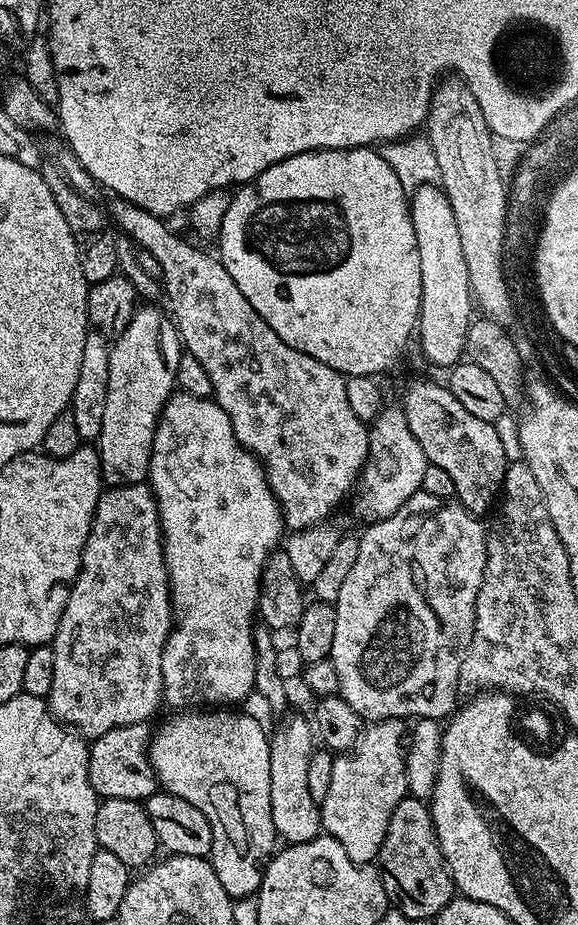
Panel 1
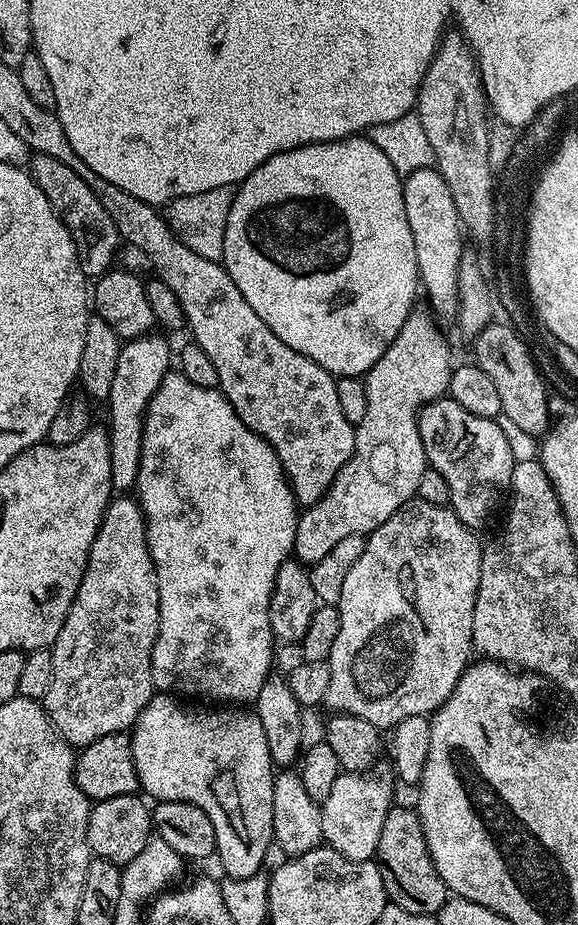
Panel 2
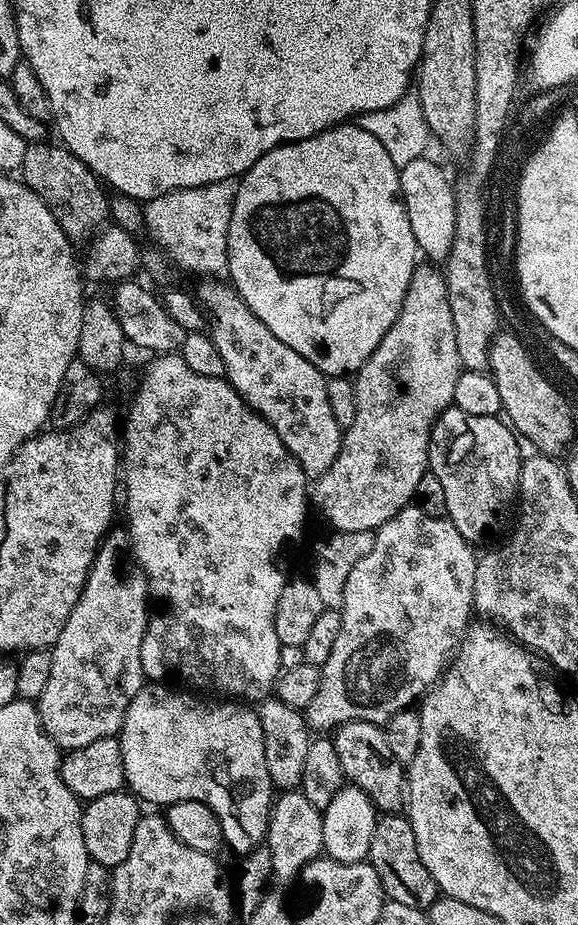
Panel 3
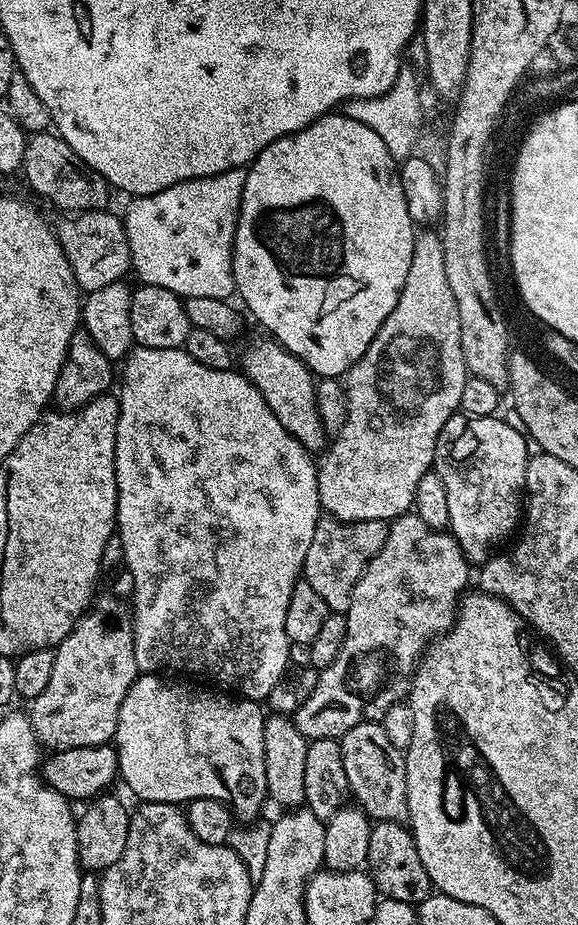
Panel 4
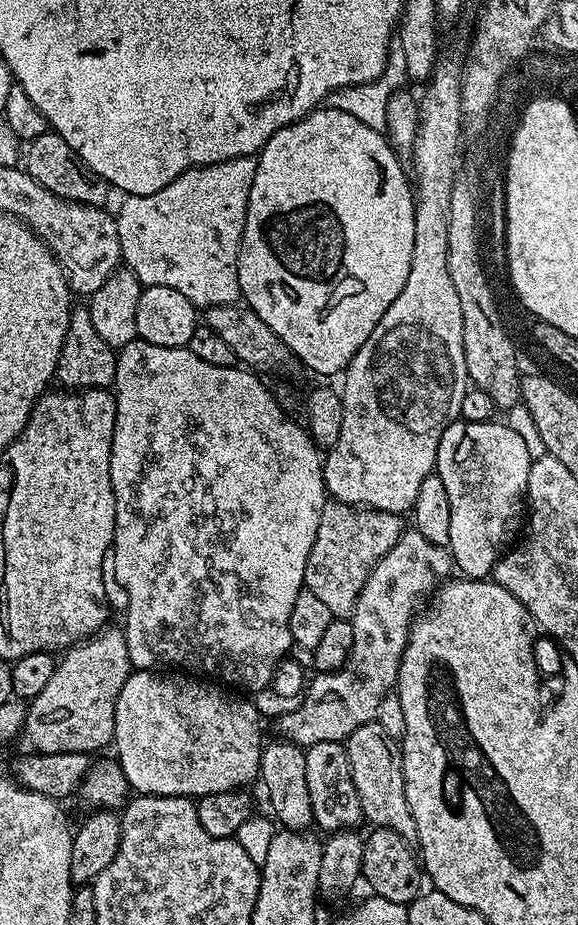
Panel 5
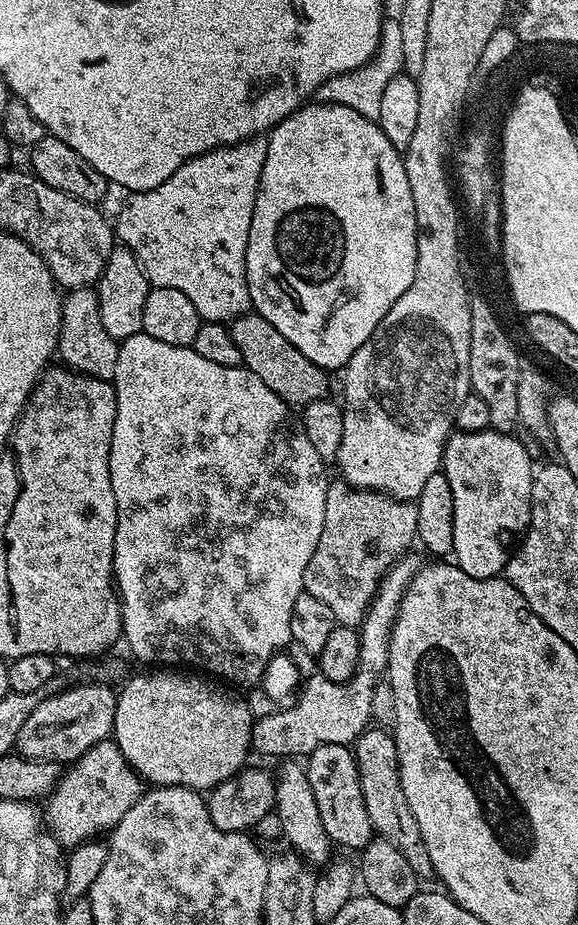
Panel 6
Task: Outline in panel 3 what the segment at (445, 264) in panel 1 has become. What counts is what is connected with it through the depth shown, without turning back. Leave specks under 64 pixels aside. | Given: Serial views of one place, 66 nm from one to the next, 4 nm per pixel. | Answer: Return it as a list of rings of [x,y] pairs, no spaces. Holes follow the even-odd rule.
[[[428,156],[420,157],[401,168],[399,188],[417,249],[423,255],[425,253],[429,261],[442,262],[447,259],[454,238],[455,187],[443,168],[429,158]]]

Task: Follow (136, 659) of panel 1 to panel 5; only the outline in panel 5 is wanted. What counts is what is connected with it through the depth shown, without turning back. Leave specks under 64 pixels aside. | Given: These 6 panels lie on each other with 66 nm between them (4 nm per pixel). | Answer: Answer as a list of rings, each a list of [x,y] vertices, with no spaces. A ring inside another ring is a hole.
[[[105,626],[96,633],[95,636],[89,636],[87,640],[67,649],[59,657],[56,669],[54,670],[54,678],[50,678],[50,683],[43,688],[42,694],[38,694],[27,705],[27,716],[25,718],[23,735],[28,735],[28,740],[33,745],[31,746],[35,751],[45,752],[46,754],[66,754],[67,752],[87,752],[89,754],[95,754],[99,748],[104,748],[113,743],[112,735],[114,734],[114,714],[115,703],[118,700],[119,691],[122,690],[123,684],[126,682],[129,673],[133,671],[132,663],[128,661],[128,647],[126,646],[126,638],[123,631],[118,627]]]

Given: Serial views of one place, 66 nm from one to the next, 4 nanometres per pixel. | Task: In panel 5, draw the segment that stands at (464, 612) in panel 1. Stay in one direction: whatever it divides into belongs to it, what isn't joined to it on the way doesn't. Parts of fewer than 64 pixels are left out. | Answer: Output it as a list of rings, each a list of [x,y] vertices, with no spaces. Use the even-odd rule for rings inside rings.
[[[415,530],[403,532],[400,541],[372,567],[372,573],[366,580],[366,586],[362,588],[362,594],[358,594],[358,602],[350,617],[354,626],[354,646],[350,646],[350,658],[337,672],[313,675],[312,685],[309,686],[308,693],[303,693],[298,710],[290,710],[290,714],[275,721],[276,728],[280,731],[277,733],[283,739],[299,744],[306,750],[318,742],[347,741],[348,736],[358,730],[358,726],[373,723],[382,698],[389,696],[396,687],[402,654],[406,650],[408,631],[412,628],[414,617],[453,572],[452,553],[445,545],[429,542]]]

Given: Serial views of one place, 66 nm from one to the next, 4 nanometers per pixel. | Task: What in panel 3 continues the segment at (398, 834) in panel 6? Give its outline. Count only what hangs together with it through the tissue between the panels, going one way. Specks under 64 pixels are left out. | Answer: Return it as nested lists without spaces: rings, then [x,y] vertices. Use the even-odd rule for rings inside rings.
[[[346,722],[335,729],[331,737],[338,758],[342,758],[344,779],[353,788],[361,788],[376,807],[377,813],[396,814],[406,804],[406,768],[394,758],[388,733],[381,725],[370,722]]]

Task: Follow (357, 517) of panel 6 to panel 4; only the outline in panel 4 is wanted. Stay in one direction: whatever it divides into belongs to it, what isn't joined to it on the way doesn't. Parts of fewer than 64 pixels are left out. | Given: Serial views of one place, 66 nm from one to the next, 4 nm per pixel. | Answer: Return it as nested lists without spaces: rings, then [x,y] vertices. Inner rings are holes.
[[[322,518],[318,522],[310,550],[306,550],[302,578],[322,597],[322,602],[326,602],[329,612],[347,613],[354,586],[364,567],[382,550],[387,533],[388,524],[383,520],[342,524],[338,520]]]

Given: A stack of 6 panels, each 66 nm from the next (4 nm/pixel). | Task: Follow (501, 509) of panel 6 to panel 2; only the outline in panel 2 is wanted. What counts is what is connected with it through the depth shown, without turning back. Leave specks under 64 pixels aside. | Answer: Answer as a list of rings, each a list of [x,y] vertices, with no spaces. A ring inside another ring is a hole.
[[[451,398],[431,400],[420,410],[420,437],[429,465],[450,486],[448,504],[467,528],[480,530],[492,511],[505,499],[512,486],[512,471],[517,457],[512,456],[508,436],[493,418],[482,418],[462,410]],[[504,496],[504,497],[503,497]]]

